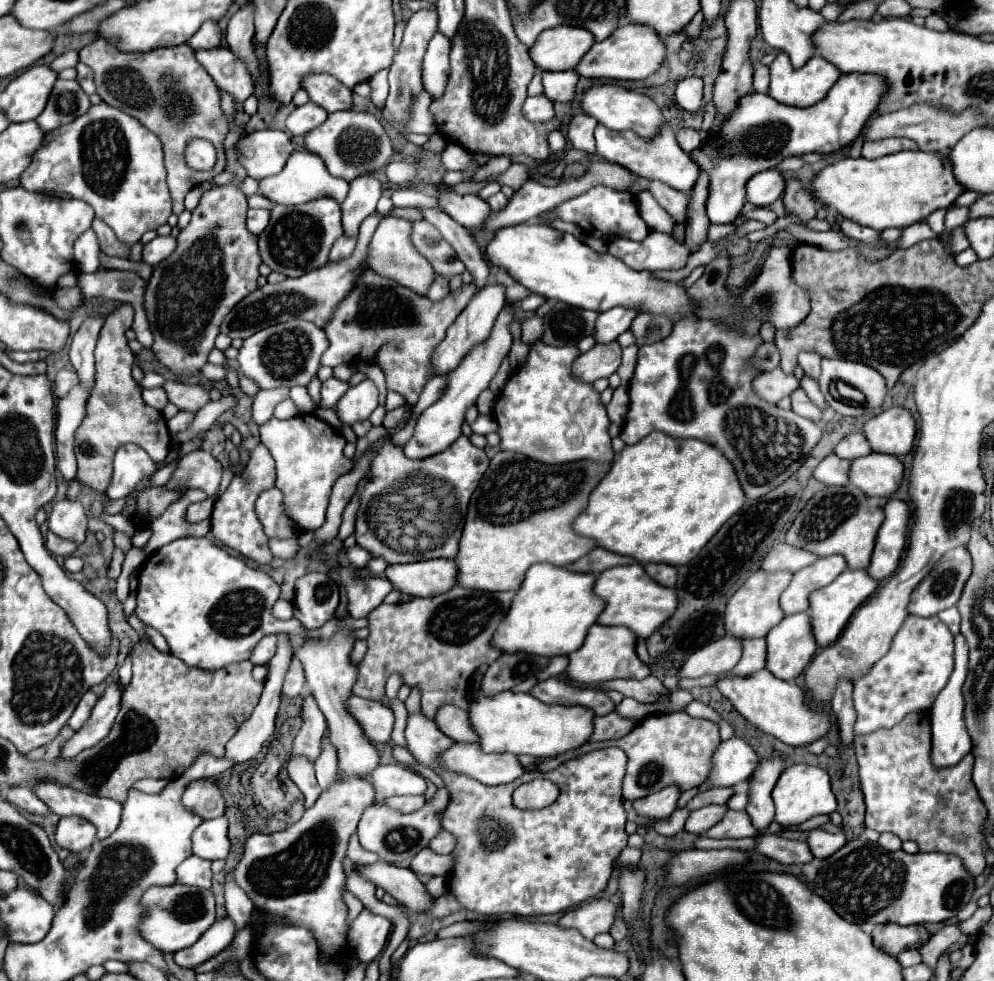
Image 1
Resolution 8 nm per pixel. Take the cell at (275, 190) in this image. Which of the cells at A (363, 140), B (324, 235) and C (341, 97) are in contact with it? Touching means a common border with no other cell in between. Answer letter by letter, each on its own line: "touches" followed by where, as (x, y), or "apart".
A: touches (325, 164)
B: touches (308, 202)
C: apart

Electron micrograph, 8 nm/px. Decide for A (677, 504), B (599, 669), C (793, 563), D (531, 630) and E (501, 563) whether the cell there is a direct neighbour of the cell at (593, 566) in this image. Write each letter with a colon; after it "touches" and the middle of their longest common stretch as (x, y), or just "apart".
A: touches (618, 553)
B: apart
C: apart
D: touches (582, 571)
E: touches (583, 556)

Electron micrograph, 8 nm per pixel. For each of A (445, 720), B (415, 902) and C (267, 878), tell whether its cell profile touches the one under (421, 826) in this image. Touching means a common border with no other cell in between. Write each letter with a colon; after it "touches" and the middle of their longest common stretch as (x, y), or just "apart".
A: apart
B: touches (390, 862)
C: touches (361, 813)

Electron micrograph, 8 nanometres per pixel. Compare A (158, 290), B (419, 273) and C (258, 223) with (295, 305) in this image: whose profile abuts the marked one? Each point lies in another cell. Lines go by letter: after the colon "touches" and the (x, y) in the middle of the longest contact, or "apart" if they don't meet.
A: touches (234, 306)
B: touches (370, 242)
C: apart

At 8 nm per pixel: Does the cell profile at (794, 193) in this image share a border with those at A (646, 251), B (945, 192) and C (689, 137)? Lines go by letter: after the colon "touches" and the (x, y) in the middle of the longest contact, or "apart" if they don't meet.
A: apart
B: touches (812, 197)
C: apart

